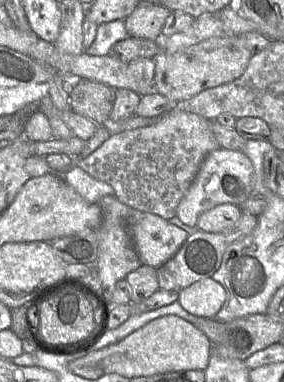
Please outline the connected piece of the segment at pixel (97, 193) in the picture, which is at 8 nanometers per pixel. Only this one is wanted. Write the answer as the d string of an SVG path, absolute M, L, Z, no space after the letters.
M74 166L59 175L63 175L63 180L90 203L96 203L103 196L115 195L111 185L93 178L78 166Z

